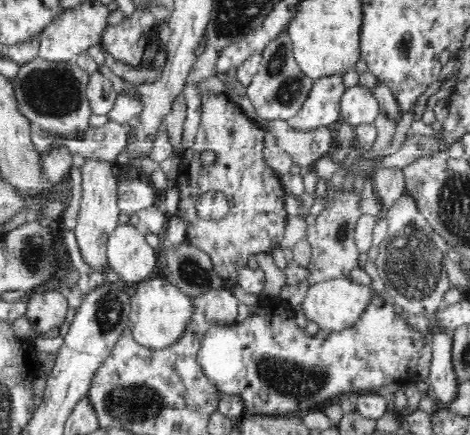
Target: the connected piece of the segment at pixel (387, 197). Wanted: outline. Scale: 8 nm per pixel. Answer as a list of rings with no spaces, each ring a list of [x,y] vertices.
[[[397,168],[377,170],[372,181],[372,188],[375,188],[382,204],[382,212],[387,212],[406,192],[403,171]]]

